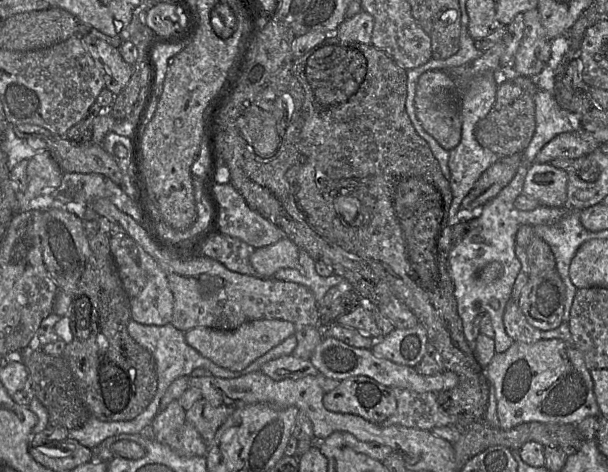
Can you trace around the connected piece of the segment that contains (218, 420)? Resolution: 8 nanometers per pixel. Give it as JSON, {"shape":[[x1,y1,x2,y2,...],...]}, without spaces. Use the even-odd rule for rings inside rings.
{"shape":[[201,398,186,411,185,419,196,428,208,447,217,430,233,414,235,409,226,405,213,406,206,399]]}

